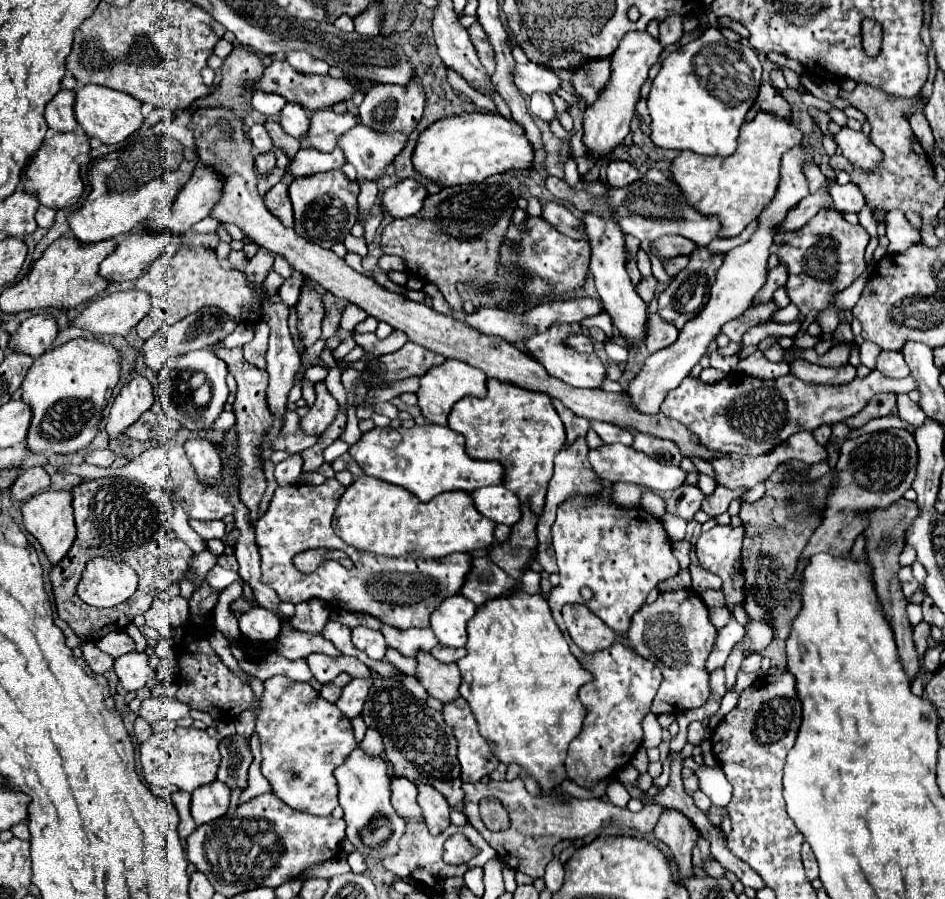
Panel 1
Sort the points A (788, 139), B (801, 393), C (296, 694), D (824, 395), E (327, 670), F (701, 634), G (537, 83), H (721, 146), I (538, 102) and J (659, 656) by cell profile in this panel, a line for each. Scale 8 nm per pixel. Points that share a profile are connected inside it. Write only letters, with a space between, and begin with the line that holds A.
A
B D
C
E
F J
G
H
I

